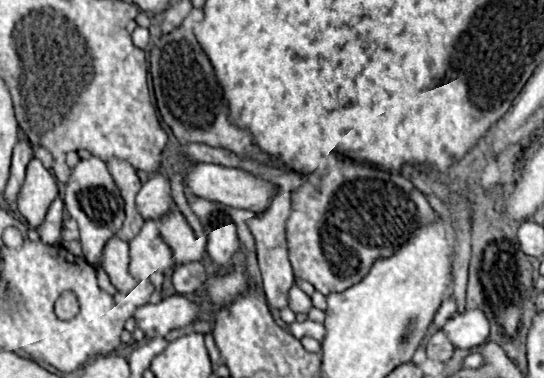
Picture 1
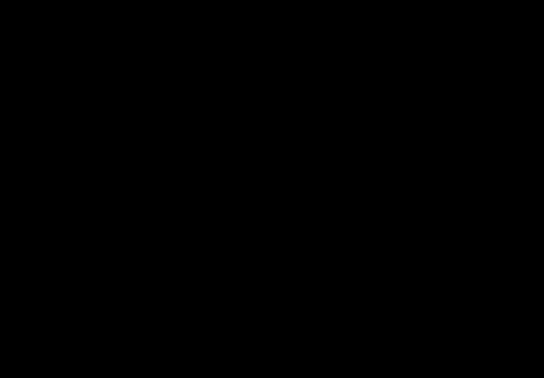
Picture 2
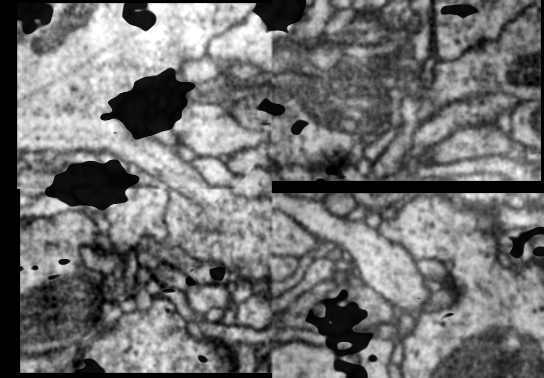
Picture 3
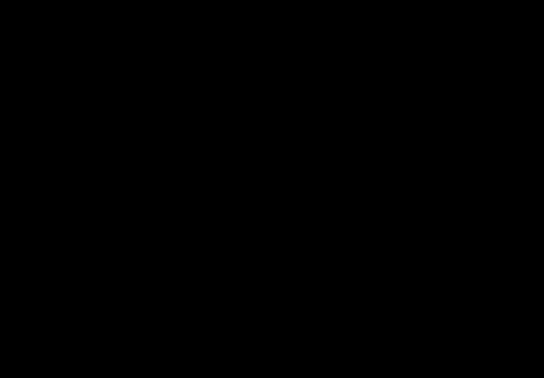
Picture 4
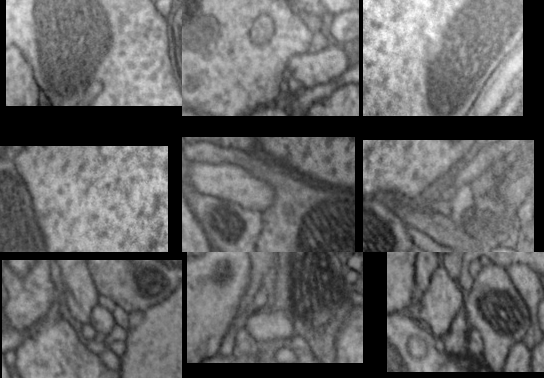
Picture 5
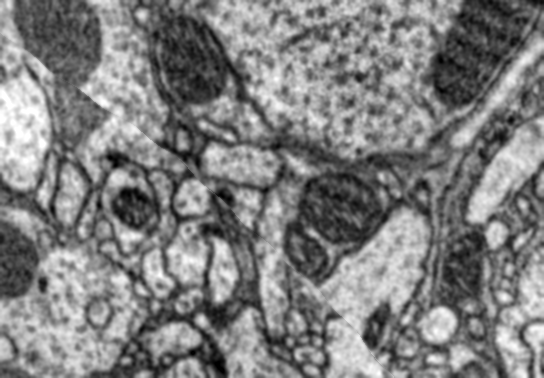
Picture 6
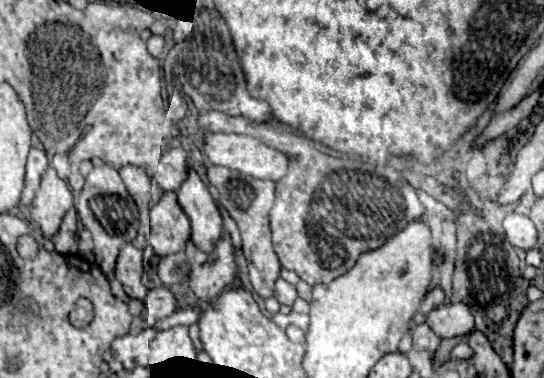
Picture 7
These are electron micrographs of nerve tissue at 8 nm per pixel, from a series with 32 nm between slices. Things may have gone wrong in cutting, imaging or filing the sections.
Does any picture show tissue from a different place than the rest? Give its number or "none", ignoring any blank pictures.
3

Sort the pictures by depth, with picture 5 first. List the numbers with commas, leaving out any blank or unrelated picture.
5, 7, 1, 6

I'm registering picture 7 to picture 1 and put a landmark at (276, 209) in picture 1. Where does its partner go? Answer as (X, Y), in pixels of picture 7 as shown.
(261, 200)

